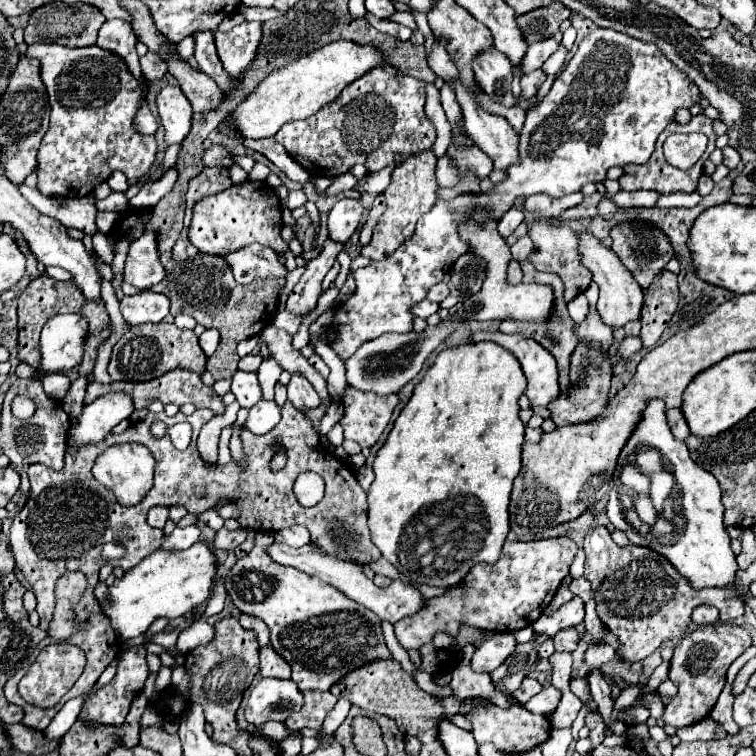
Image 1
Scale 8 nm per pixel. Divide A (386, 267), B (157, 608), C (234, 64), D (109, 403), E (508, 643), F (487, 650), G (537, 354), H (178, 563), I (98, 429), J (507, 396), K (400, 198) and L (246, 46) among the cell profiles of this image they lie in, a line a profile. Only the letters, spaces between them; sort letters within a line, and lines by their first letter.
A
B H
C L
D I
E F
G
J
K

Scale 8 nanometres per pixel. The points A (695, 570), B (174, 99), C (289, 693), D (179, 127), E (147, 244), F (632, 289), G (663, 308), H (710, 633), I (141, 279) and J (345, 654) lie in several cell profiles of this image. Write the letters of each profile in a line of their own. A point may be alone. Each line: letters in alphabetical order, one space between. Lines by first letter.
A
B D
C
E I
F
G
H
J

